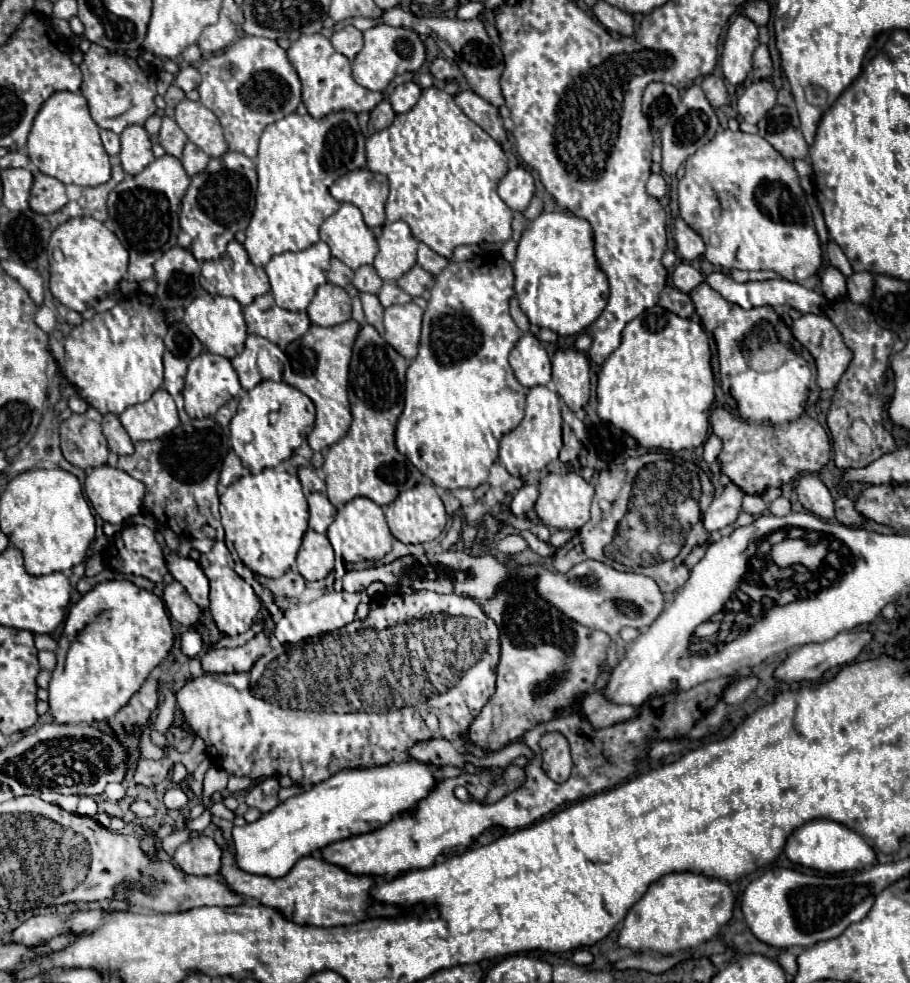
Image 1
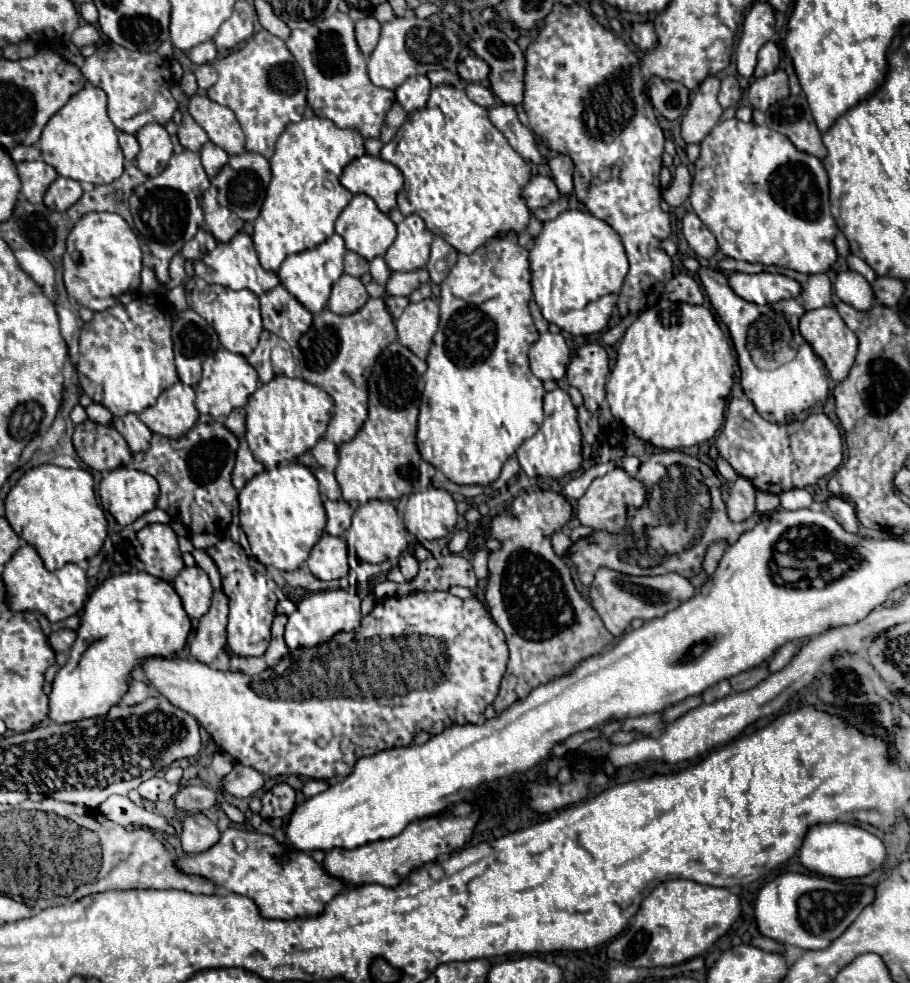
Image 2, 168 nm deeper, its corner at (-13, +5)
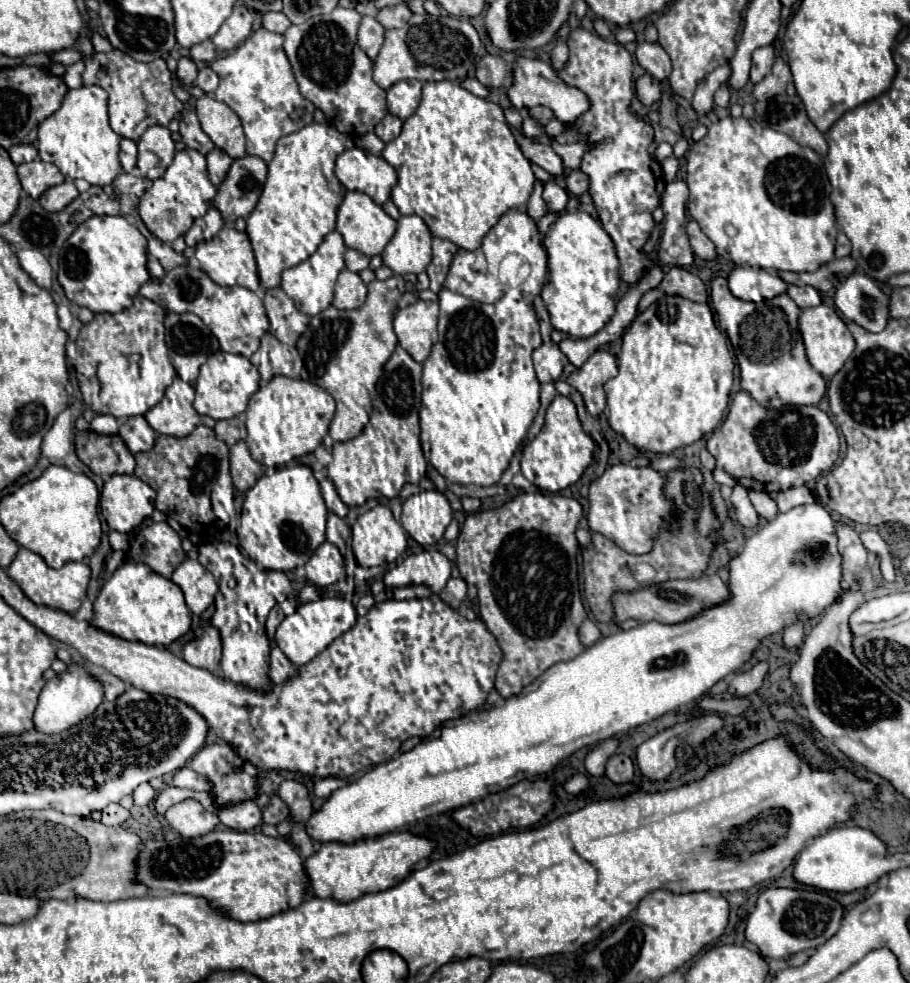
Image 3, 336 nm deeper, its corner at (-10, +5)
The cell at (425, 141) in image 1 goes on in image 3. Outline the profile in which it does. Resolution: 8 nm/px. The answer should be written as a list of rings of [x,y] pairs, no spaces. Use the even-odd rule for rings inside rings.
[[[448,80],[424,84],[418,110],[404,120],[400,136],[386,144],[382,156],[398,172],[392,200],[396,194],[396,208],[400,214],[420,216],[434,236],[446,238],[464,250],[480,248],[482,238],[508,210],[522,210],[536,182],[532,164],[522,156],[514,134],[504,120],[502,108]]]

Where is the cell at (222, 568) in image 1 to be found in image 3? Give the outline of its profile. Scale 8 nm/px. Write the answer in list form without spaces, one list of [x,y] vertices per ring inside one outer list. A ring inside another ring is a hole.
[[[210,542],[198,548],[198,562],[212,572],[218,584],[216,612],[210,618],[222,636],[222,670],[232,682],[248,688],[264,690],[270,686],[268,680],[268,636],[264,622],[268,612],[278,603],[293,594],[293,587],[286,573],[279,571],[262,572],[250,558],[242,556],[240,548],[230,542]],[[234,580],[234,586],[230,586]]]

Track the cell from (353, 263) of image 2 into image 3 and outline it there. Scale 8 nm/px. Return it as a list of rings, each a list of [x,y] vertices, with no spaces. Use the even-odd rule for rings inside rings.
[[[352,248],[346,250],[344,260],[346,260],[346,268],[348,268],[350,272],[362,272],[364,268],[368,268],[368,262],[370,262],[368,256],[364,256],[362,252],[356,252],[356,250],[352,250]]]

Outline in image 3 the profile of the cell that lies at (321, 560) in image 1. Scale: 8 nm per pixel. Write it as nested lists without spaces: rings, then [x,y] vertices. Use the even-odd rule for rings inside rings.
[[[330,542],[320,544],[304,568],[306,568],[306,578],[320,588],[338,582],[346,574],[344,558],[342,558],[340,550]]]

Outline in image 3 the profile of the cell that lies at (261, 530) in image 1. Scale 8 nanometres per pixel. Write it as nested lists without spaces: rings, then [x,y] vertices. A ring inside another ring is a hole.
[[[286,466],[278,468],[270,474],[264,474],[256,480],[256,484],[244,494],[242,514],[240,514],[240,526],[238,526],[238,540],[242,551],[258,564],[258,568],[264,570],[280,570],[290,572],[298,566],[304,566],[312,552],[326,540],[326,504],[320,494],[320,486],[316,478],[312,476],[312,470],[308,466]]]

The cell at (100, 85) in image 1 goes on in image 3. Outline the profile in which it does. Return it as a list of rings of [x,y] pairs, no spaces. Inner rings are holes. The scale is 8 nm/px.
[[[110,50],[110,52],[96,52],[92,56],[84,56],[84,86],[100,86],[108,92],[108,114],[110,126],[116,134],[138,140],[146,128],[160,124],[168,126],[170,120],[182,112],[182,102],[172,94],[172,80],[170,70],[162,58],[152,62],[138,62],[126,52]]]

